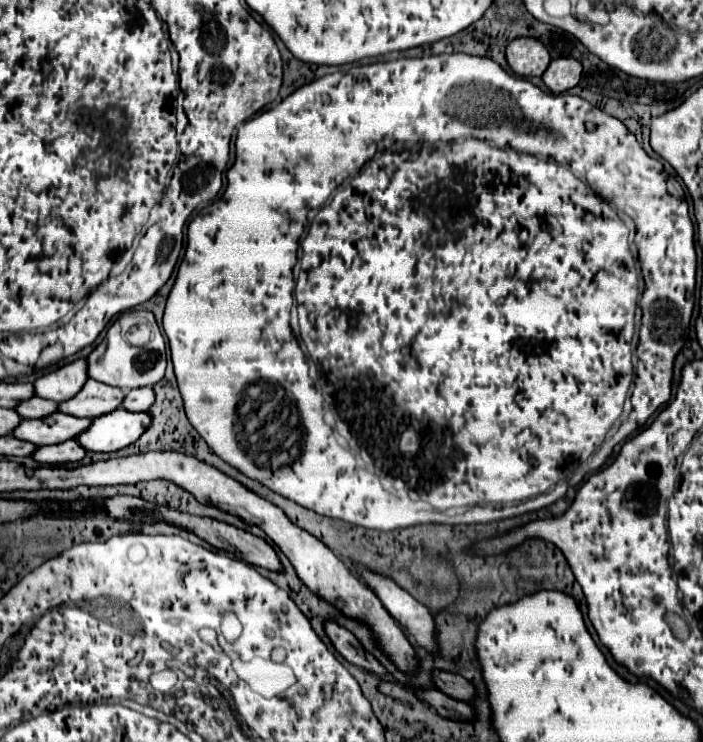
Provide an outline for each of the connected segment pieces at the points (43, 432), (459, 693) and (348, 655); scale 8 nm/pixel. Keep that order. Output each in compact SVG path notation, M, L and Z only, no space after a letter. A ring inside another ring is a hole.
M57 413L45 419L29 419L29 421L23 419L21 427L17 427L13 435L41 447L41 445L55 445L75 439L77 435L81 435L81 431L87 431L89 425L91 419L79 419L73 415Z
M435 671L433 677L435 685L439 691L443 691L445 695L459 699L459 701L471 701L475 697L475 687L473 683L469 683L465 677L455 675L455 673L445 673L445 671Z
M325 621L325 633L327 637L331 639L333 647L353 665L361 667L361 669L367 669L367 671L373 671L381 677L387 675L385 667L367 651L363 651L361 643L355 639L355 635L351 631L347 631L345 627L341 627L339 623L335 621Z

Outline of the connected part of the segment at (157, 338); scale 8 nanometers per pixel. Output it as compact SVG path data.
M117 319L109 327L105 339L91 351L87 361L89 361L89 377L91 379L97 379L97 381L113 385L113 387L121 387L123 391L155 385L165 375L165 361L167 361L165 339L163 339L157 323L151 319L151 339L143 347L131 345L129 341L125 341L121 337L121 327L119 327L119 319Z

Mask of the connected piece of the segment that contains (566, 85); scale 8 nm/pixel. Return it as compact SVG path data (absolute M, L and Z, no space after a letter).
M555 59L543 73L543 83L553 91L553 93L563 93L571 87L575 87L581 79L581 63L575 59Z

